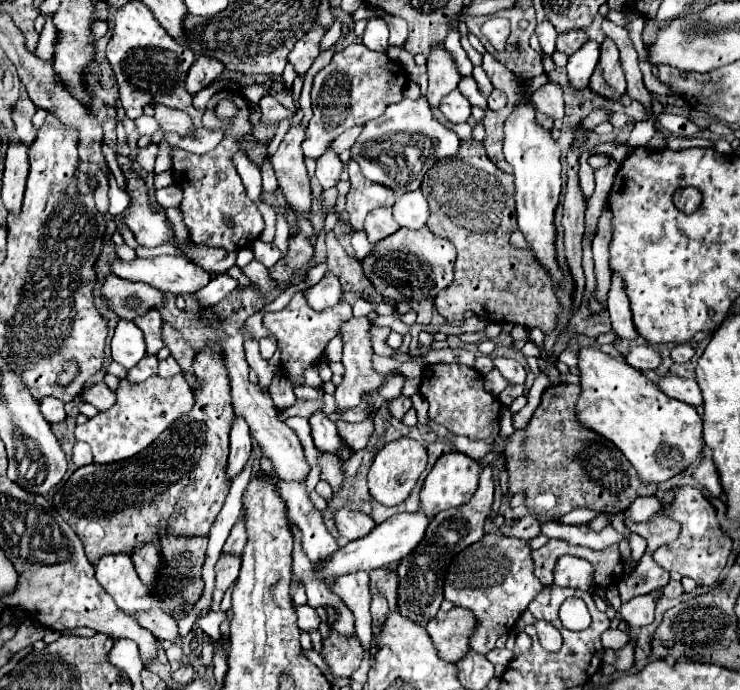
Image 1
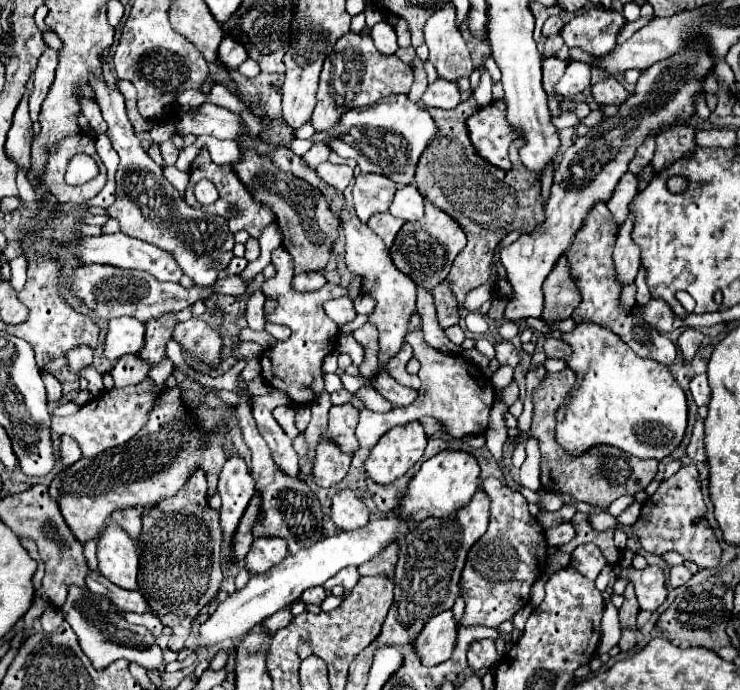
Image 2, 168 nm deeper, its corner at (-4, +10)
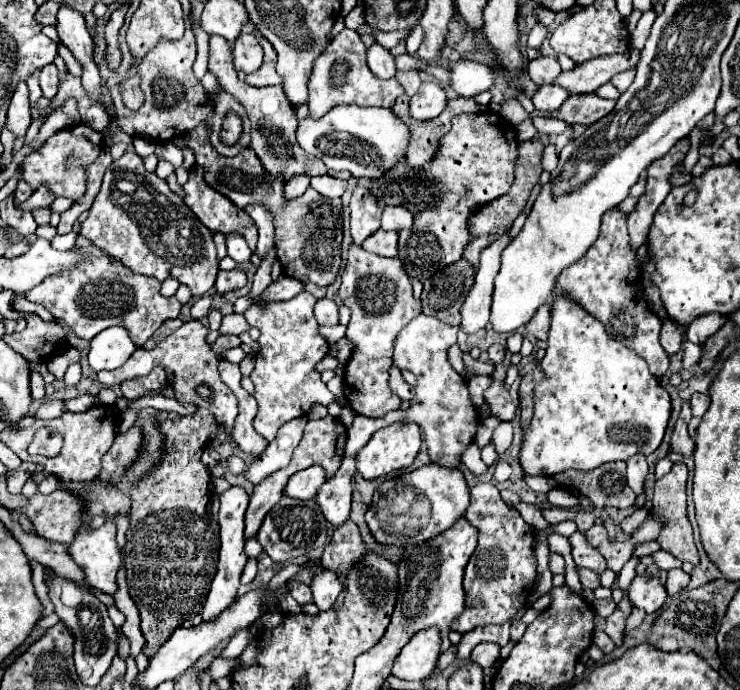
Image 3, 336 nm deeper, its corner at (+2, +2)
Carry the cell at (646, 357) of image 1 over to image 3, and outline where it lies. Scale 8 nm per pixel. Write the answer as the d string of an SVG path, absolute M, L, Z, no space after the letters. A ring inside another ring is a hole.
M616 208L608 210L602 218L600 236L588 248L588 252L574 262L572 266L564 268L562 274L556 278L556 294L564 296L578 306L582 306L590 316L596 316L604 326L606 332L634 350L640 358L648 362L650 372L656 378L662 378L668 370L668 354L660 344L660 318L648 308L646 300L642 298L642 288L638 282L640 268L636 266L634 252L628 250L628 230L626 230L626 214L618 212ZM566 274L566 276L564 276ZM618 314L628 314L630 318L616 318Z

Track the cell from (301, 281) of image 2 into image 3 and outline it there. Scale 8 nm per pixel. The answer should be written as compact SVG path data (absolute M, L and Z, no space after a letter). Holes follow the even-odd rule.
M282 274L274 284L270 284L264 290L260 300L290 300L290 298L298 296L300 292L304 292L304 282Z

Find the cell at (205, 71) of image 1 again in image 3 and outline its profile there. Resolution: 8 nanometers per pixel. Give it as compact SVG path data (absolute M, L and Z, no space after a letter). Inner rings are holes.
M246 30L232 44L232 58L234 58L234 68L238 72L250 74L260 68L262 50L260 50L256 38L252 38L252 34L248 34Z

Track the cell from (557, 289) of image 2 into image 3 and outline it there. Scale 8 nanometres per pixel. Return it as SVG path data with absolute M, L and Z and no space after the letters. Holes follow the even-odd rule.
M542 304L536 310L534 318L526 324L526 330L538 340L546 340L548 330L550 330L550 320L552 320L552 304Z

